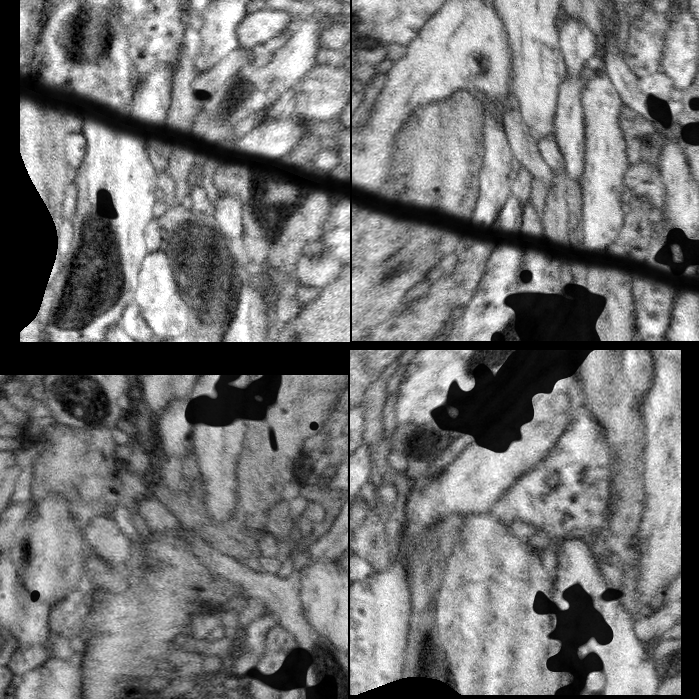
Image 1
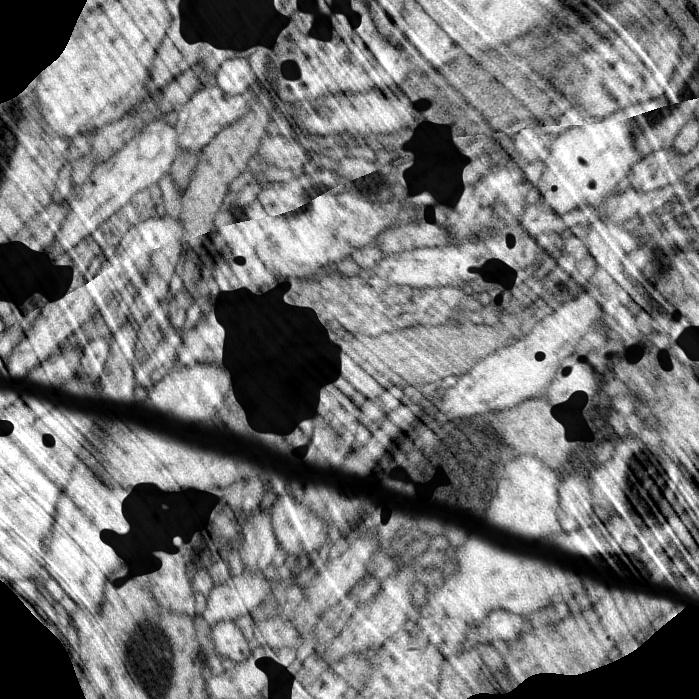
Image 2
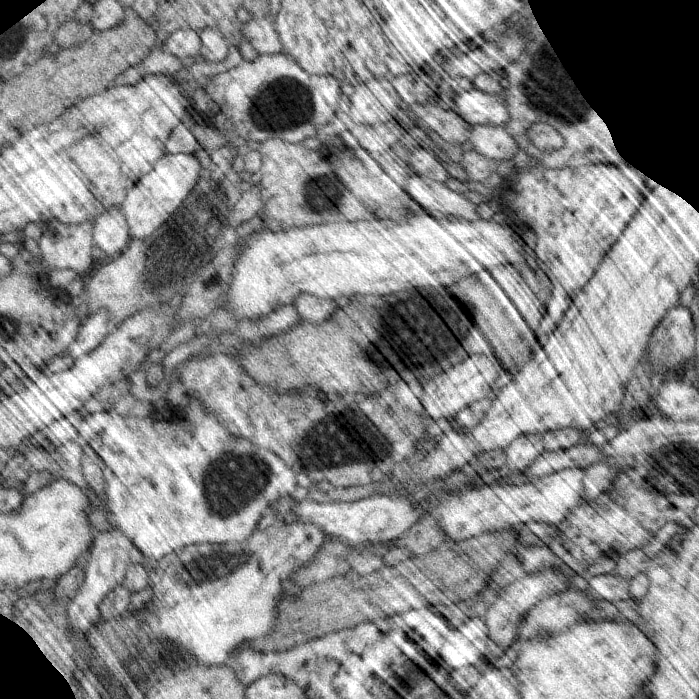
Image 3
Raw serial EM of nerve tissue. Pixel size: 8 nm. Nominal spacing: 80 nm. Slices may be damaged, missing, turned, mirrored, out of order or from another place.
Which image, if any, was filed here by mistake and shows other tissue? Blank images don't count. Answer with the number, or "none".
none

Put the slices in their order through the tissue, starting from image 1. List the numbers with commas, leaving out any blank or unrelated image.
1, 2, 3

